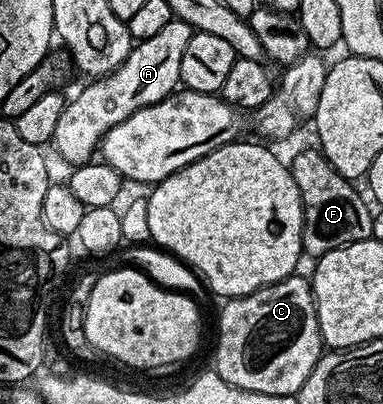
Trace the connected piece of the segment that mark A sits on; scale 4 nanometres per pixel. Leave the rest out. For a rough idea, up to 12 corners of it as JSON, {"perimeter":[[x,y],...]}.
{"perimeter":[[169,22],[71,97],[52,139],[95,157],[132,112],[175,93],[191,33]]}

